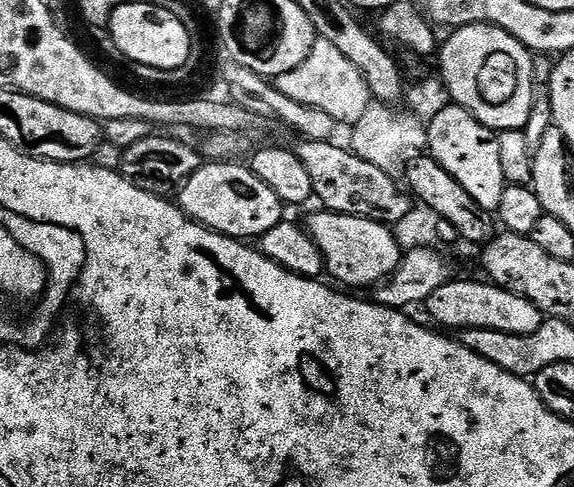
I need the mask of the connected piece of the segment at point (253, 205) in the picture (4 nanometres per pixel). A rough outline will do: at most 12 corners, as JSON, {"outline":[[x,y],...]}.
{"outline":[[203,163],[179,189],[185,215],[251,242],[285,205],[250,167]]}

